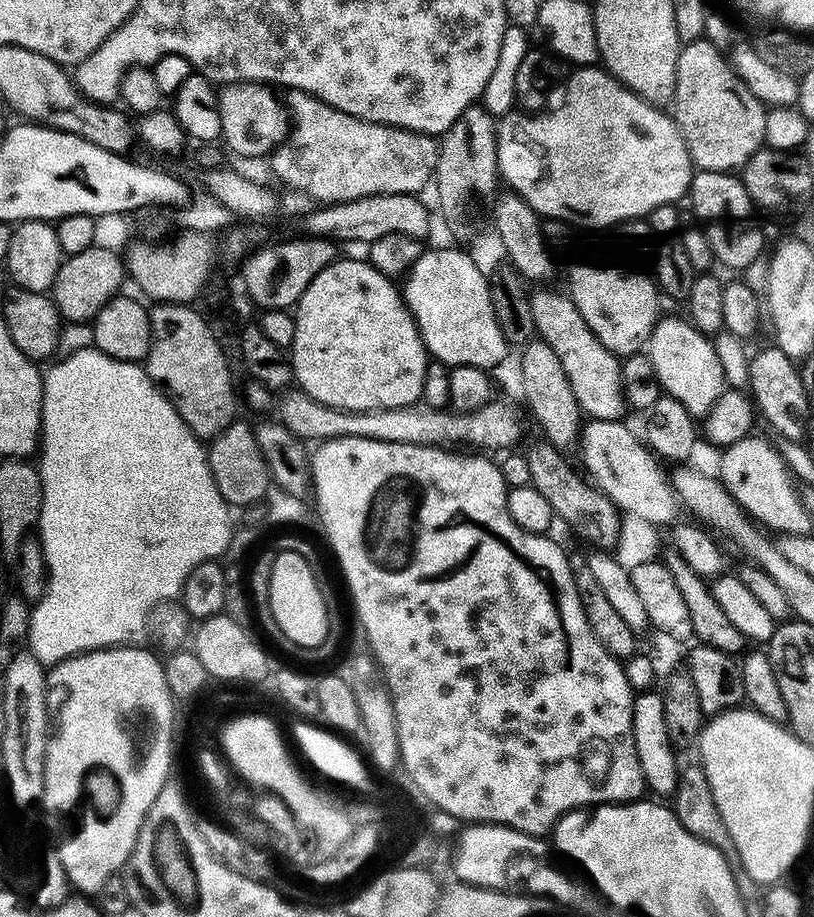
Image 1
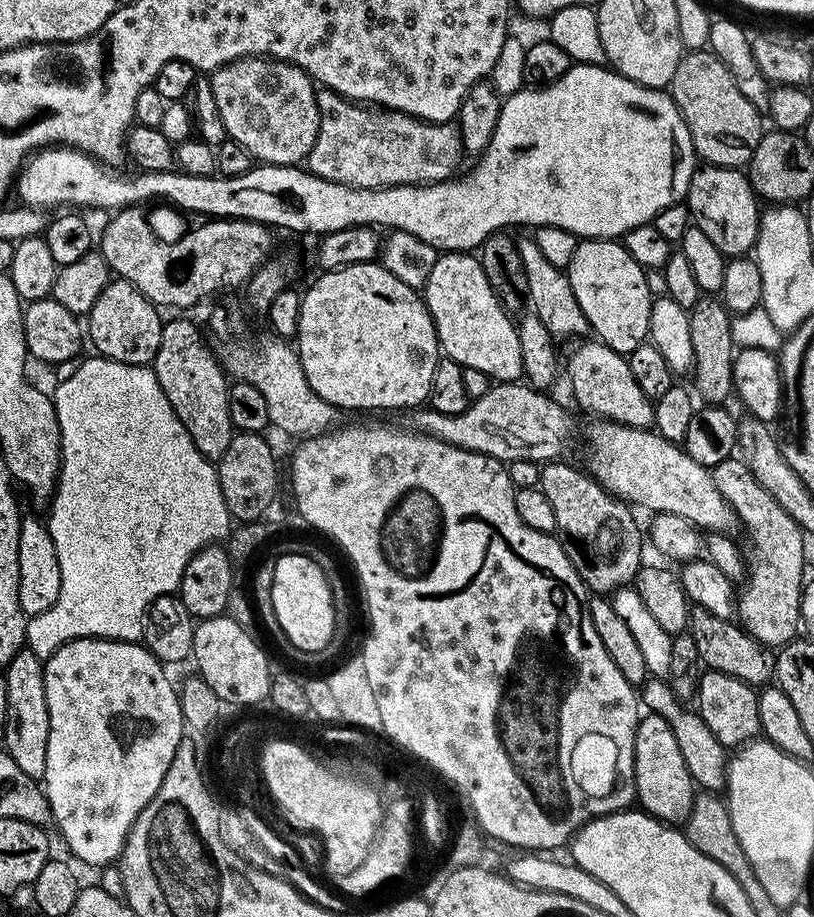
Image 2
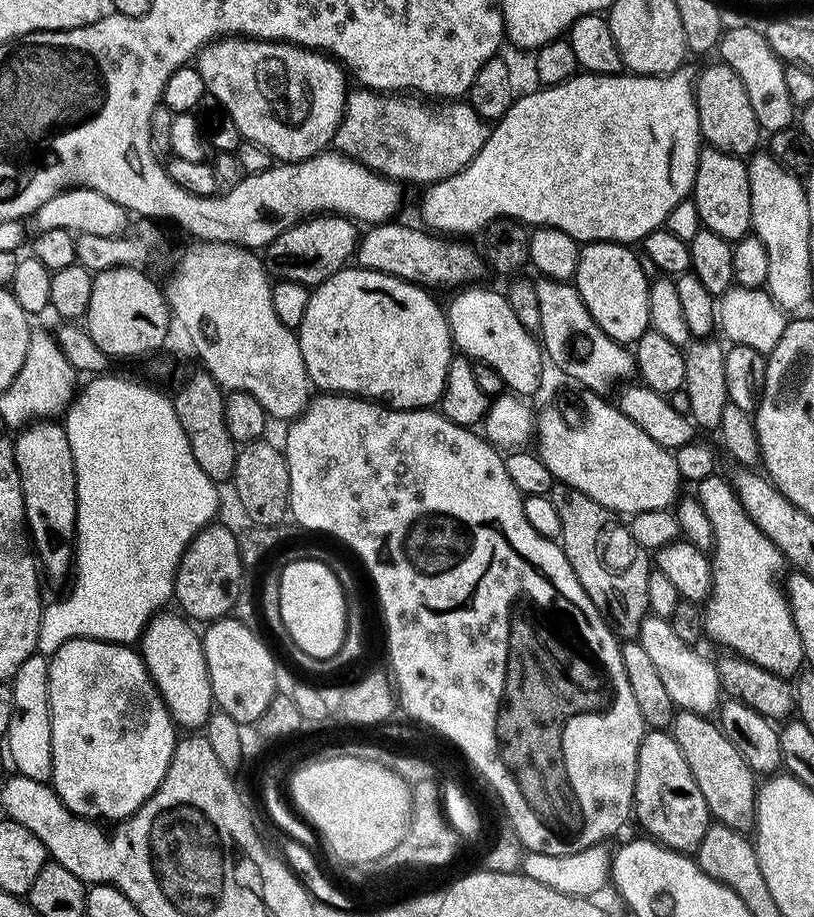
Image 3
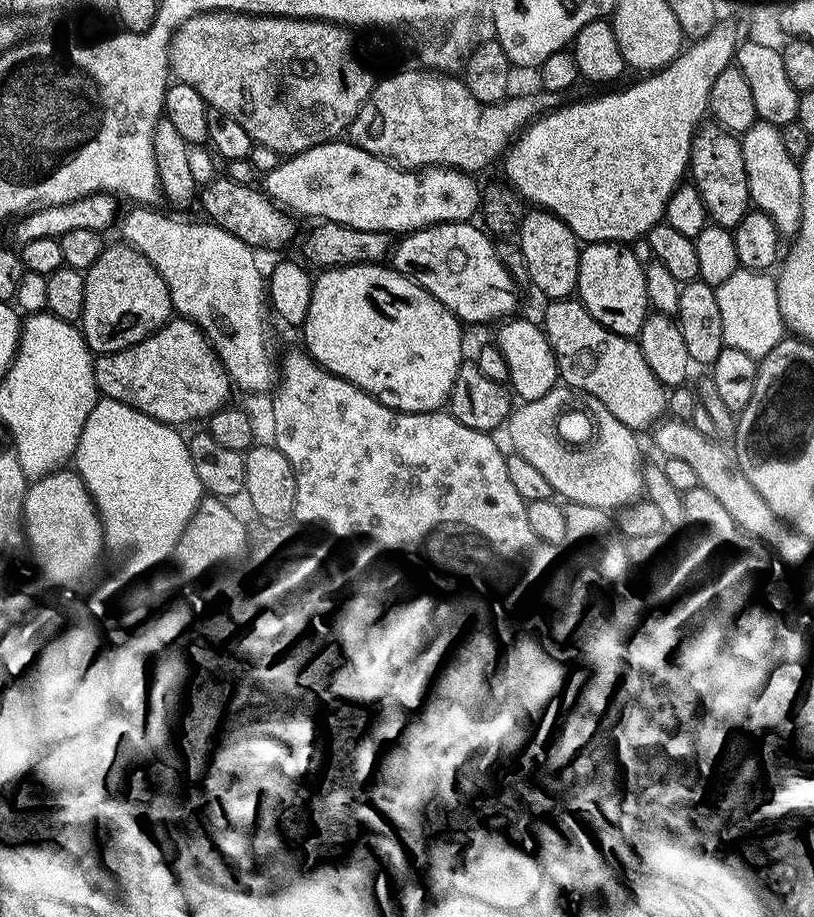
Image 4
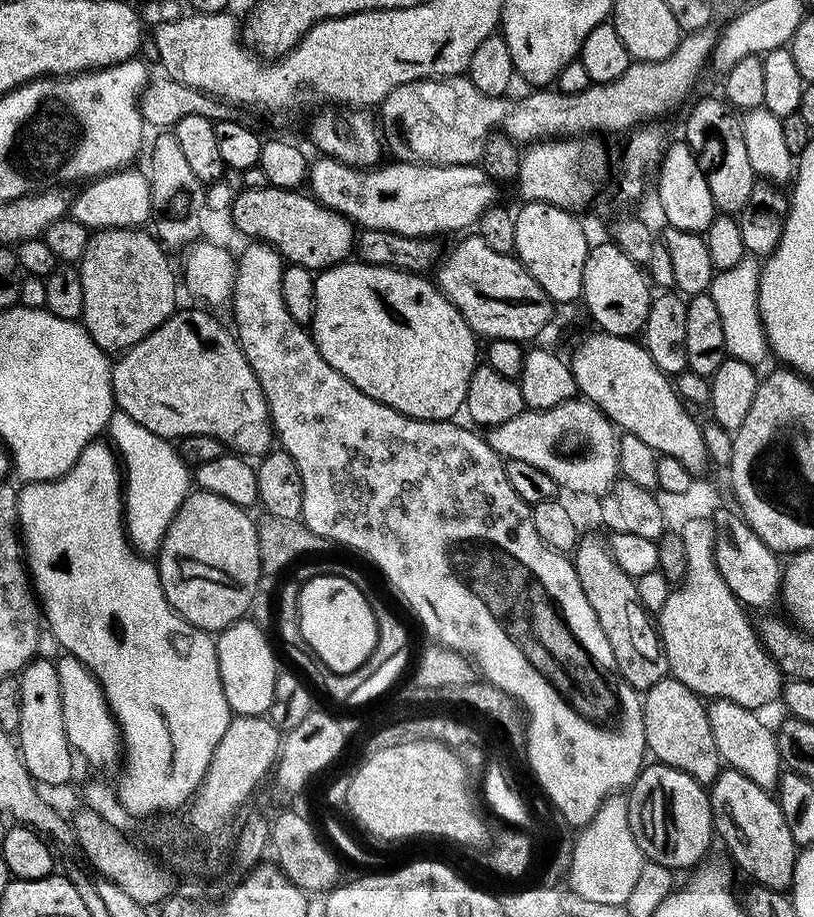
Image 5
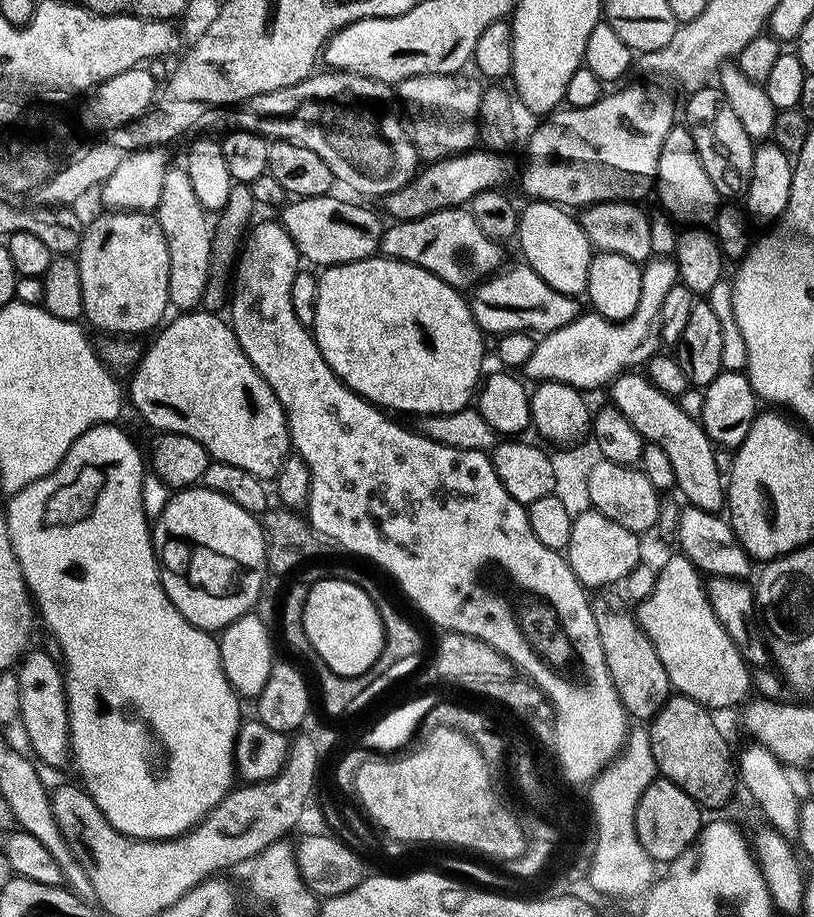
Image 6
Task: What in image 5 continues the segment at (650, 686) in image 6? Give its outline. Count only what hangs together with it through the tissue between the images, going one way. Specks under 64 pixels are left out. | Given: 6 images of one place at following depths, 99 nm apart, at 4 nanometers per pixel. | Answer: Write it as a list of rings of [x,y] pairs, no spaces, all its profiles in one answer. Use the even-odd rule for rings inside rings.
[[[584,538],[576,545],[574,563],[578,582],[586,594],[586,602],[590,602],[610,642],[610,650],[614,654],[614,662],[621,678],[631,688],[647,690],[654,686],[654,682],[669,675],[668,660],[662,651],[658,628],[638,598],[635,579],[628,576],[622,566],[618,566],[611,551],[601,541],[600,544],[596,540]]]

